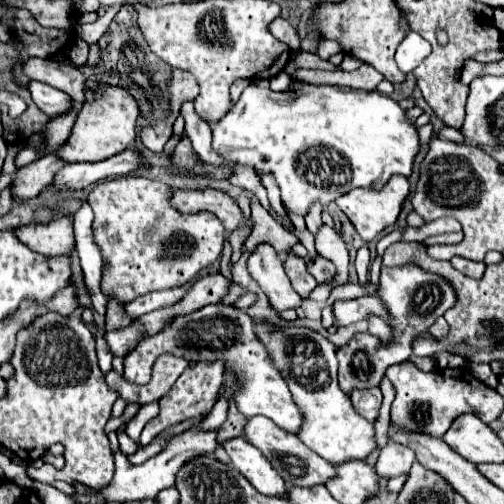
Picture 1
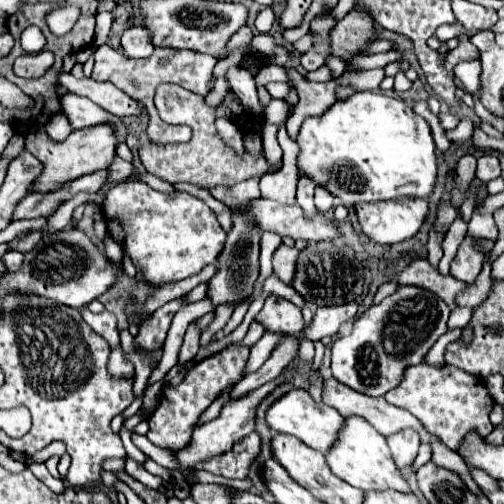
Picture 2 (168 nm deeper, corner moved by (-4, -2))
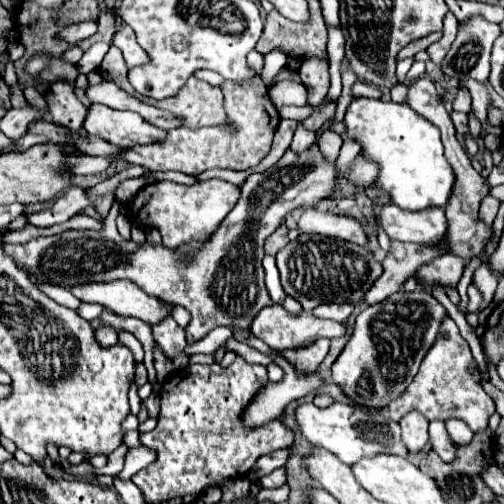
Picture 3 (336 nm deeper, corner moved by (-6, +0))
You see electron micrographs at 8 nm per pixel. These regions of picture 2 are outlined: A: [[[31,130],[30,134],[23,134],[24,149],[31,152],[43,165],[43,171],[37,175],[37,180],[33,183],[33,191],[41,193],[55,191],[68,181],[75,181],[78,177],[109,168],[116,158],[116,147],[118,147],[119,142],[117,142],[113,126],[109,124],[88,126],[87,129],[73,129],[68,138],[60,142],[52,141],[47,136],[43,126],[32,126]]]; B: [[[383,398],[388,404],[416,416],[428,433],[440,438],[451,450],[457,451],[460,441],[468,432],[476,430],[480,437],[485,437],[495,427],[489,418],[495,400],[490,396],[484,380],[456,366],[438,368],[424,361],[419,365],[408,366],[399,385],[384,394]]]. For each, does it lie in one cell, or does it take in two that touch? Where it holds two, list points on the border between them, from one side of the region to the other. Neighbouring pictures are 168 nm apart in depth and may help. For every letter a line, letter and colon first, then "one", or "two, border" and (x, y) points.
A: one
B: one

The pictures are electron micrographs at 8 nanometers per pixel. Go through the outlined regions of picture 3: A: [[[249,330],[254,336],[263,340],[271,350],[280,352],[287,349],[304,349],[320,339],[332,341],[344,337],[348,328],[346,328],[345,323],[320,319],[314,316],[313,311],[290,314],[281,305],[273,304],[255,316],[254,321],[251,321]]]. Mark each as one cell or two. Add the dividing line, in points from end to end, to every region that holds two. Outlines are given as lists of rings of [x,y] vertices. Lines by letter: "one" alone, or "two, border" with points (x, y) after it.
A: one

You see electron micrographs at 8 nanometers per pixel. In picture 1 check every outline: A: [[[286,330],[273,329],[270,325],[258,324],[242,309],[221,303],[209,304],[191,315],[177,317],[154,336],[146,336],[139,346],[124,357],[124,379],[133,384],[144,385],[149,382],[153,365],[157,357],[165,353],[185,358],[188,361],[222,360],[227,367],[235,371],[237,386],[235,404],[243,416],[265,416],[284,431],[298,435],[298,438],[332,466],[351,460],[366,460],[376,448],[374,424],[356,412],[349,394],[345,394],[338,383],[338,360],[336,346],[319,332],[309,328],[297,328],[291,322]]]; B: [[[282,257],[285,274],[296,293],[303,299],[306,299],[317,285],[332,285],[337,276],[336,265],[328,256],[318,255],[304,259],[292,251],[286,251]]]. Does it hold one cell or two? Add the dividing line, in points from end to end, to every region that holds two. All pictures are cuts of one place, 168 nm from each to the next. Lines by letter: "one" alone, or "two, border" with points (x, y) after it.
A: two, border (255, 325), (254, 330), (259, 341), (279, 369), (299, 407), (303, 424), (298, 434)
B: two, border (307, 259), (305, 263), (307, 271), (317, 284)

